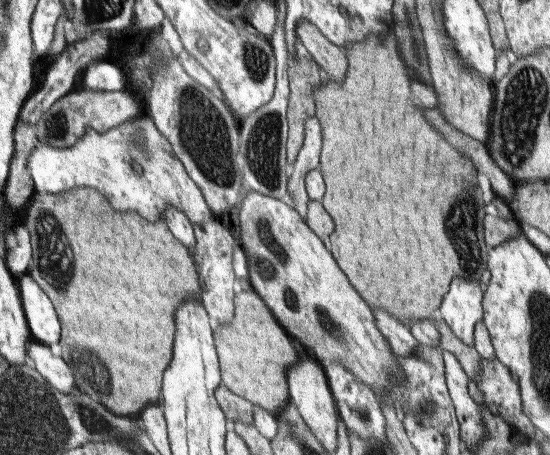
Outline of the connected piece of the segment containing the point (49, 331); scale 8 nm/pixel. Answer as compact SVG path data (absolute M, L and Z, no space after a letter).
M29 274L20 277L20 294L23 295L24 310L34 340L59 353L61 322L53 302Z

